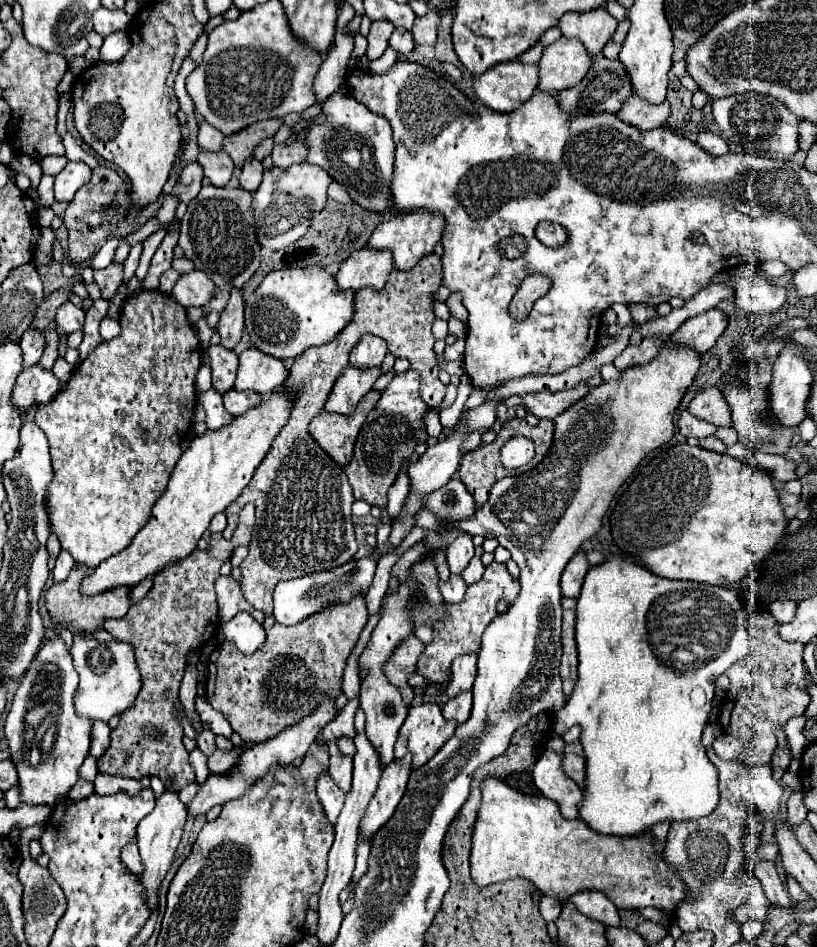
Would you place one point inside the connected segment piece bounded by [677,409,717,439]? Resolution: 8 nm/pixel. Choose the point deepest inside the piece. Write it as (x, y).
(689, 426)

